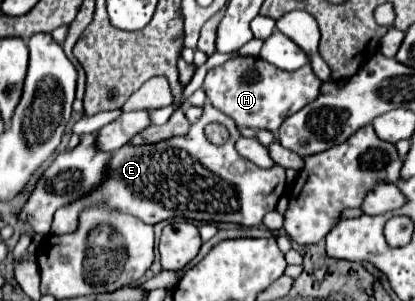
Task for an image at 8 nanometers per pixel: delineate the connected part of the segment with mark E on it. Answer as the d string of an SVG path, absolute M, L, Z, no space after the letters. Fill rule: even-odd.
M207 104L203 110L203 116L191 126L185 136L141 146L127 142L125 146L115 150L109 158L105 178L97 186L97 190L57 210L51 234L73 232L77 228L79 212L85 206L95 204L97 200L105 200L111 208L133 214L151 226L175 218L259 226L265 212L277 206L277 200L285 190L285 168L273 166L265 170L249 160L245 160L245 168L241 168L241 154L235 150L235 140L241 138L239 128L229 116L221 114L213 106ZM209 122L221 122L229 128L231 140L225 142L225 146L213 146L211 142L207 142L203 128ZM89 196L97 196L95 202Z

